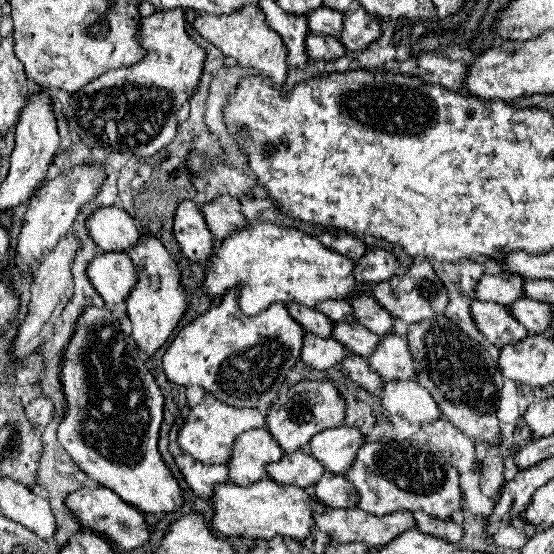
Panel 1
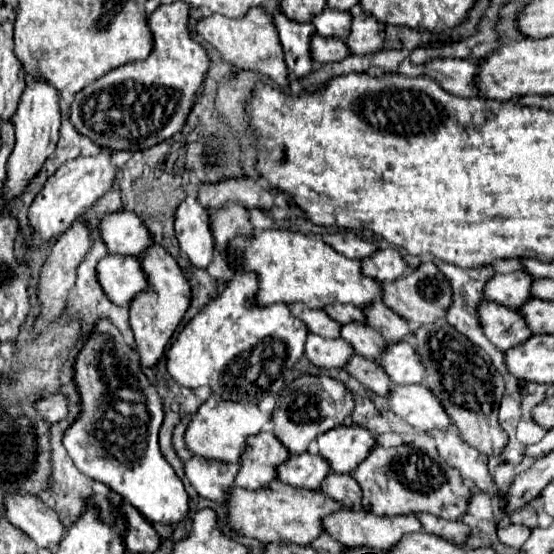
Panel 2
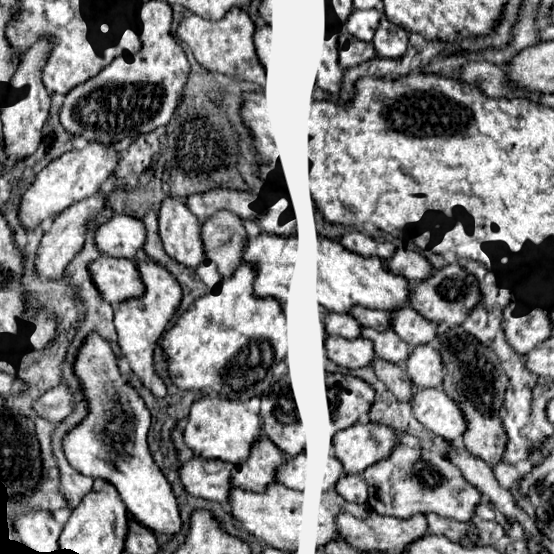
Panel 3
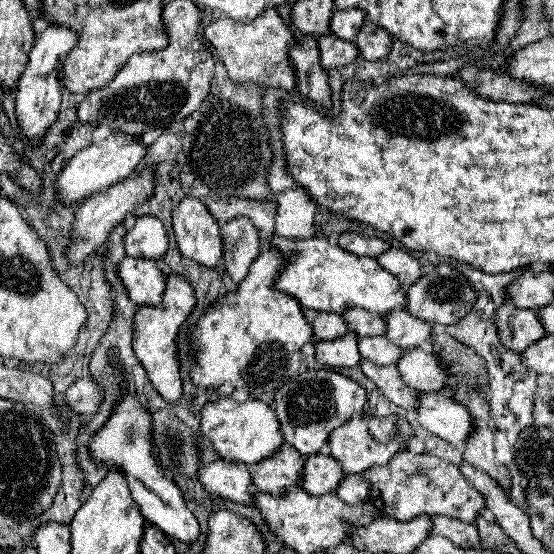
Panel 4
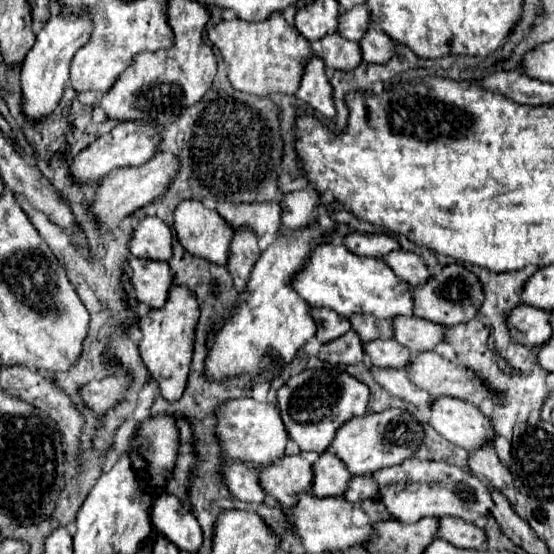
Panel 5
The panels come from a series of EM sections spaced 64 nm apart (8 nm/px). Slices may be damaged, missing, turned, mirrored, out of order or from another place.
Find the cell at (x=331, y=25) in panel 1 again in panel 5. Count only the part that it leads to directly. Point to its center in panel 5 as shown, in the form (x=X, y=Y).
(x=355, y=24)

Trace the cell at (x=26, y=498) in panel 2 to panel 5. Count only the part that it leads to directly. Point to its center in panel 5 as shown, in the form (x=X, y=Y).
(x=59, y=547)

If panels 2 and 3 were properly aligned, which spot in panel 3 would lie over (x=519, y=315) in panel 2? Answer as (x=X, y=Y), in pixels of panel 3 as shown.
(x=536, y=315)

